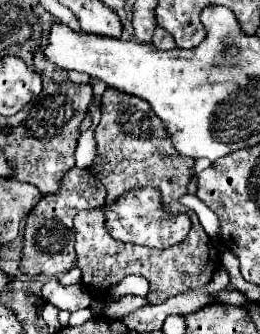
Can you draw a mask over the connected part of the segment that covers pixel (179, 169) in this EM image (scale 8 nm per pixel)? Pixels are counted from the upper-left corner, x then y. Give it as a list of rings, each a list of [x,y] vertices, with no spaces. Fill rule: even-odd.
[[[107,87],[101,101],[103,115],[95,129],[97,157],[89,171],[105,185],[109,201],[115,201],[117,195],[135,187],[157,187],[161,191],[162,204],[167,210],[171,213],[189,213],[189,209],[181,205],[179,199],[187,193],[195,159],[177,153],[165,129],[165,123],[159,121],[145,99]]]

